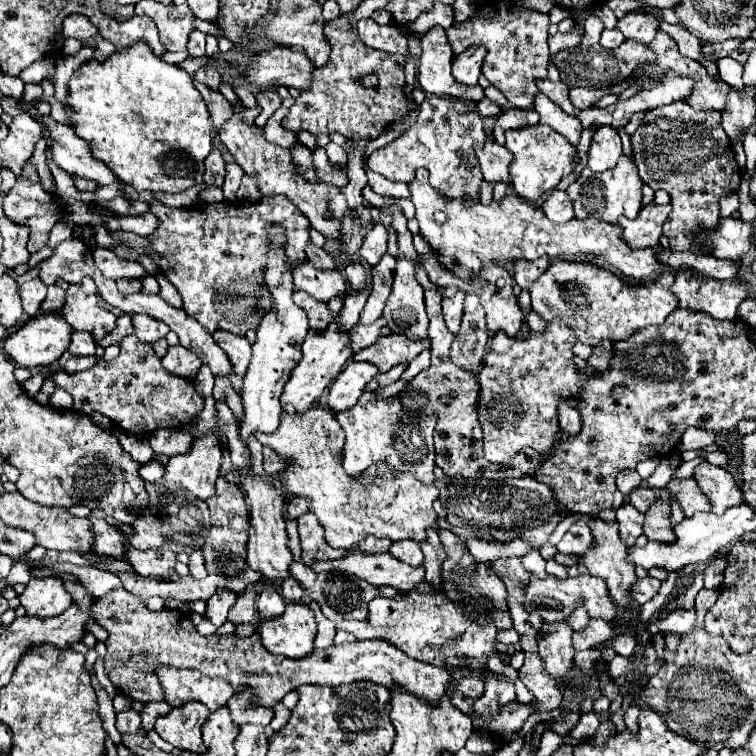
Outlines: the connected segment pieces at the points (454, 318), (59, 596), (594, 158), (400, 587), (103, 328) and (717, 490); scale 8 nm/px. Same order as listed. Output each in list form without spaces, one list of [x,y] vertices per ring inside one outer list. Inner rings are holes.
[[[458,291],[453,297],[443,298],[442,300],[442,311],[443,317],[445,317],[445,325],[453,335],[457,335],[460,329],[465,296],[465,292]]]
[[[31,577],[19,601],[27,615],[37,615],[41,619],[57,617],[73,603],[61,577]]]
[[[607,125],[599,127],[589,147],[589,161],[587,161],[589,169],[595,173],[607,171],[617,165],[621,155],[623,155],[623,149],[621,149],[621,137],[617,129],[607,127]]]
[[[353,551],[349,557],[335,561],[313,561],[309,565],[315,573],[323,571],[343,571],[351,573],[375,587],[395,587],[397,591],[411,591],[417,583],[425,579],[423,567],[411,567],[403,561],[397,561],[389,553],[369,555],[361,551]]]
[[[85,277],[77,285],[69,285],[63,317],[73,329],[89,331],[95,335],[97,341],[101,341],[115,329],[117,317],[99,305],[97,295],[99,291],[91,277]]]
[[[703,461],[695,469],[693,477],[699,483],[699,487],[703,489],[703,493],[711,499],[711,505],[713,505],[711,513],[721,515],[727,509],[745,503],[743,495],[741,495],[741,489],[737,487],[735,479],[723,467],[717,467],[717,465],[711,465],[711,463]]]

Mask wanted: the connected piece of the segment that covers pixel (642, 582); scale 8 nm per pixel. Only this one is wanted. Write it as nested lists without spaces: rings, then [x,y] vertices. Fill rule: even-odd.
[[[645,577],[645,579],[639,579],[639,583],[631,589],[631,595],[633,595],[633,599],[635,599],[639,605],[643,605],[643,603],[651,601],[651,599],[657,595],[659,587],[661,587],[661,581],[659,581],[659,579],[655,579],[655,577]]]

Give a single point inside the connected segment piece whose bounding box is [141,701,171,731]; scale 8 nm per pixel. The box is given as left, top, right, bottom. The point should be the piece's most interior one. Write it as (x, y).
(152, 710)

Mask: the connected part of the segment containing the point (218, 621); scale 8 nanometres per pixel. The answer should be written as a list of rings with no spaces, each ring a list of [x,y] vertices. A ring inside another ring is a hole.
[[[217,589],[215,595],[207,601],[205,613],[201,617],[191,617],[191,621],[199,625],[201,619],[207,619],[215,627],[221,627],[227,621],[227,611],[233,607],[233,603],[235,603],[235,593],[231,593],[229,589]]]

